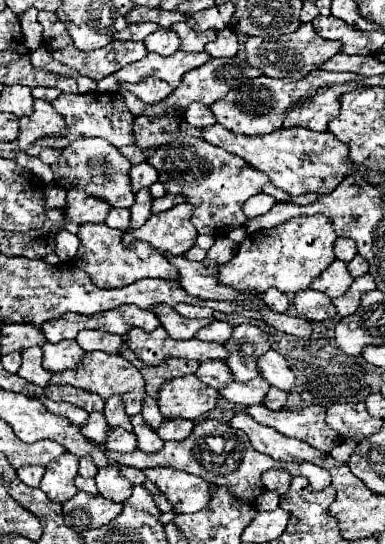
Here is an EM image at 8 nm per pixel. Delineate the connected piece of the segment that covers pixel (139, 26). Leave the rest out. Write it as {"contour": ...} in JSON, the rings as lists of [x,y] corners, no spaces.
{"contour":[[[134,23],[134,25],[128,25],[126,29],[122,29],[122,31],[118,31],[116,35],[114,35],[114,39],[120,39],[120,41],[144,41],[150,33],[154,33],[154,31],[158,31],[160,29],[160,25],[156,25],[156,23]]]}

